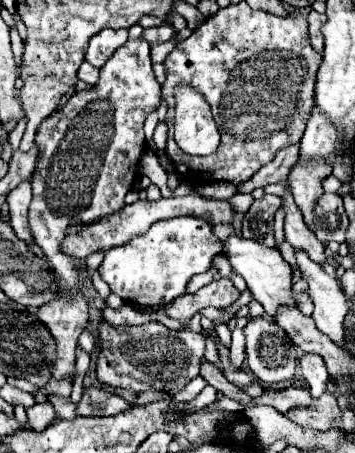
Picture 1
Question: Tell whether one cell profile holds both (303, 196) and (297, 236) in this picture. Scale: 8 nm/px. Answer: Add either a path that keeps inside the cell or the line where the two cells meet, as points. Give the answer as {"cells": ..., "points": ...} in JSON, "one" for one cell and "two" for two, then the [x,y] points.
{"cells":"two","points":[[288,190],[292,193],[292,196],[294,197],[294,202],[302,211],[305,223],[308,226],[310,226]]}

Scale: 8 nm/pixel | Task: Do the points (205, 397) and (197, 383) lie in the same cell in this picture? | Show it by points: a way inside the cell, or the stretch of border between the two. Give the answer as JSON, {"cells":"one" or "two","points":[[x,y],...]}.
{"cells":"two","points":[[174,400],[180,402],[192,401],[207,385]]}

